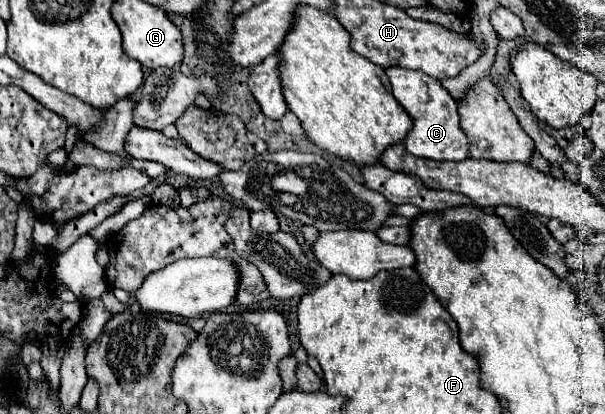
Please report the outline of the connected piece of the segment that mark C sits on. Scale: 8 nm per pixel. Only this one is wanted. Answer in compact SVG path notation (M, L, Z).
M403 67L385 69L395 99L405 107L405 111L413 119L413 129L405 137L403 145L415 157L439 159L439 161L461 161L467 159L467 137L463 137L463 129L459 129L459 113L457 103L451 93L433 77L427 77L421 71L411 71Z

